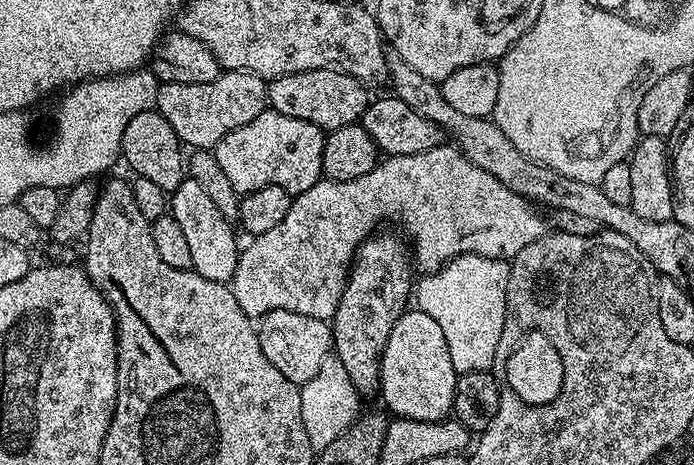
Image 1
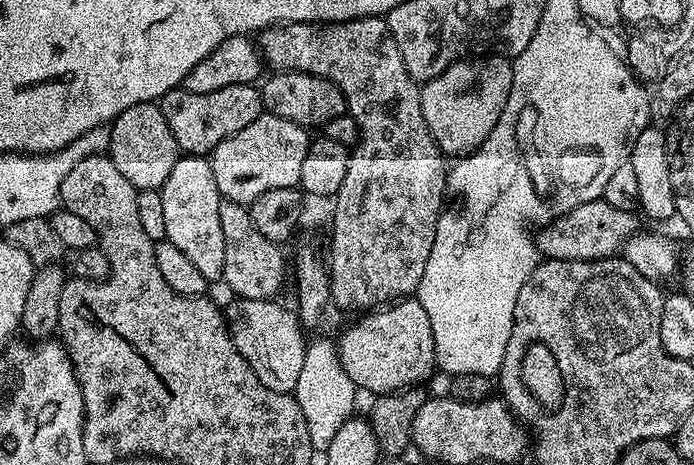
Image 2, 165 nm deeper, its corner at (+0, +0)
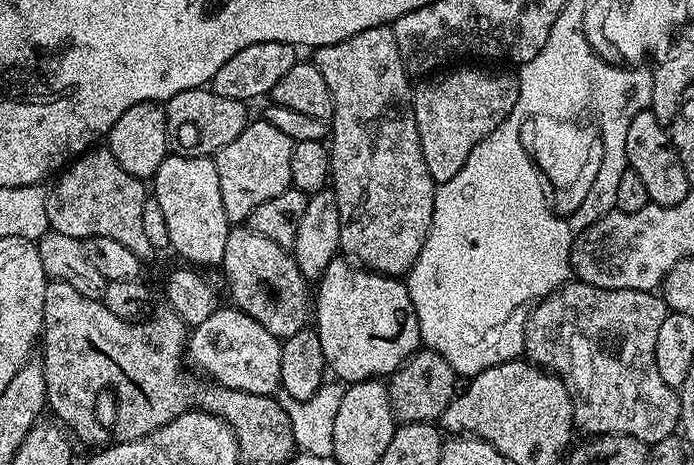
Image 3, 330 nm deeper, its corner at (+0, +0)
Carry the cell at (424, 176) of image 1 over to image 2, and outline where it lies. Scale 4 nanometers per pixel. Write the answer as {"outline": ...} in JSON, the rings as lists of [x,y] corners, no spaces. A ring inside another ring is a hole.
{"outline":[[[603,198],[586,202],[575,208],[570,214],[559,216],[551,224],[541,227],[538,232],[538,247],[541,257],[550,260],[606,260],[615,257],[623,249],[626,241],[638,232],[637,213],[618,210],[610,206]]]}

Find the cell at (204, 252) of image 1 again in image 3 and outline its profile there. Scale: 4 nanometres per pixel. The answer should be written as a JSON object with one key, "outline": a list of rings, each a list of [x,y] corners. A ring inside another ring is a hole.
{"outline":[[[170,154],[162,166],[158,166],[154,183],[154,198],[158,206],[162,206],[166,226],[170,229],[168,242],[171,251],[176,251],[184,259],[181,261],[192,266],[223,265],[230,221],[222,206],[222,189],[218,186],[215,159],[212,156]]]}

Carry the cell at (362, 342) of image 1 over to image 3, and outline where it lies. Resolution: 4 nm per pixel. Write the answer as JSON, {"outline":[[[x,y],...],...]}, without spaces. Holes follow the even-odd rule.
{"outline":[[[391,27],[371,28],[362,30],[362,34],[354,34],[342,42],[334,42],[330,46],[315,49],[314,63],[316,69],[326,78],[326,86],[330,86],[334,98],[334,110],[330,121],[330,155],[332,158],[332,171],[330,173],[330,188],[336,193],[338,214],[340,215],[340,252],[351,258],[357,265],[363,266],[367,271],[380,272],[384,276],[403,277],[414,266],[418,254],[422,254],[422,246],[428,237],[434,214],[434,198],[437,184],[430,178],[430,170],[426,170],[426,158],[422,158],[422,146],[418,138],[418,126],[412,109],[413,81],[408,75],[402,62],[402,54],[398,50],[398,38],[394,38]]]}

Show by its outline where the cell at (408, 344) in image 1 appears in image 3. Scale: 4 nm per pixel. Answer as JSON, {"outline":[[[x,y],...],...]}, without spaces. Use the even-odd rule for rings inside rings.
{"outline":[[[337,258],[332,260],[330,266],[326,266],[326,270],[322,273],[314,288],[314,330],[318,334],[318,342],[322,342],[324,363],[327,371],[331,373],[331,375],[333,372],[333,374],[337,376],[333,377],[335,377],[337,381],[343,382],[345,385],[357,384],[363,380],[370,380],[373,378],[391,377],[392,373],[398,371],[401,366],[418,351],[422,344],[418,318],[414,314],[414,302],[410,302],[407,283],[405,283],[403,279],[394,276],[384,276],[380,272],[370,272],[367,270],[356,270],[360,272],[352,272],[351,267],[353,268],[353,265],[349,263],[347,259]]]}

